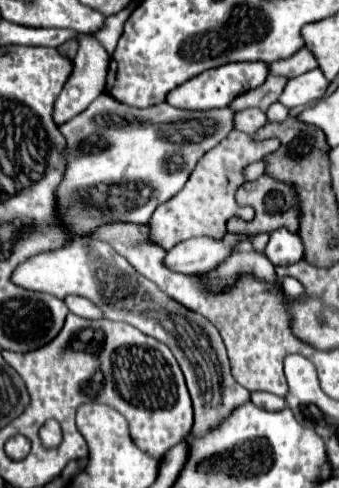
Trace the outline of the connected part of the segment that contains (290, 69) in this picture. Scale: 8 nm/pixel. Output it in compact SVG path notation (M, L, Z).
M303 48L297 54L293 54L291 58L273 62L271 64L271 74L279 74L279 76L285 76L285 78L295 78L295 76L301 76L301 74L305 74L309 70L315 70L317 66L319 64L317 64L313 52Z

